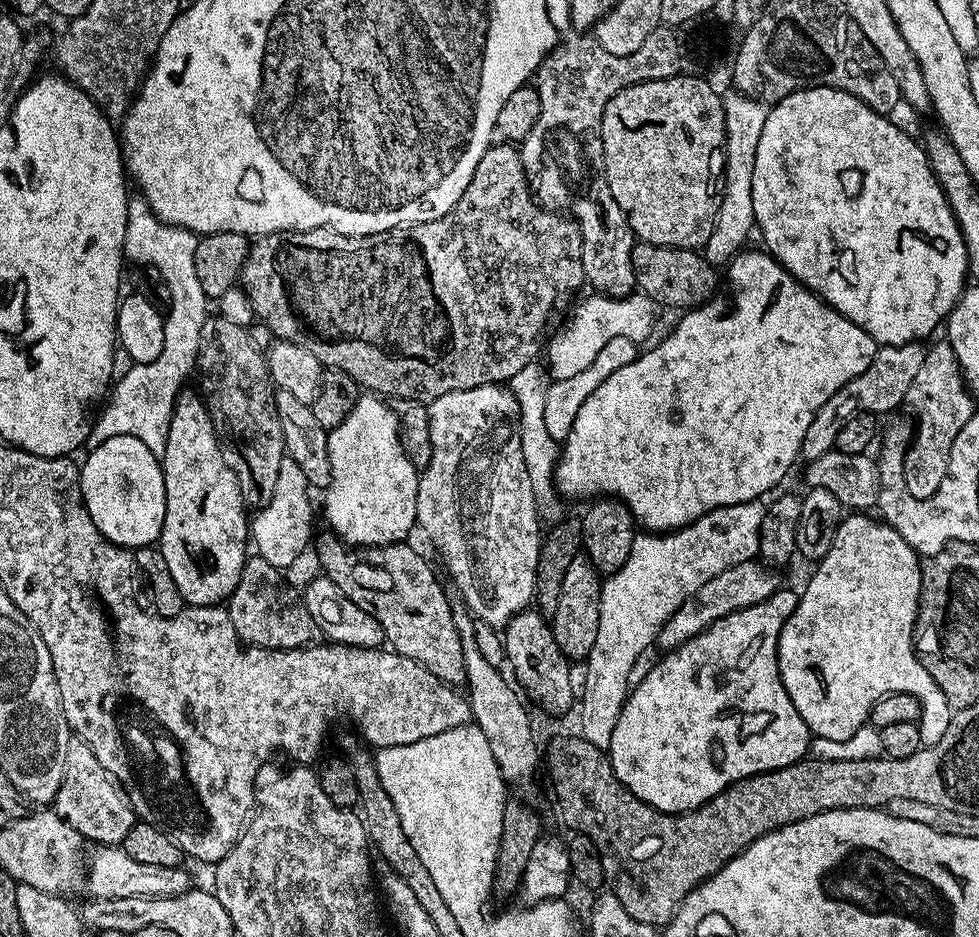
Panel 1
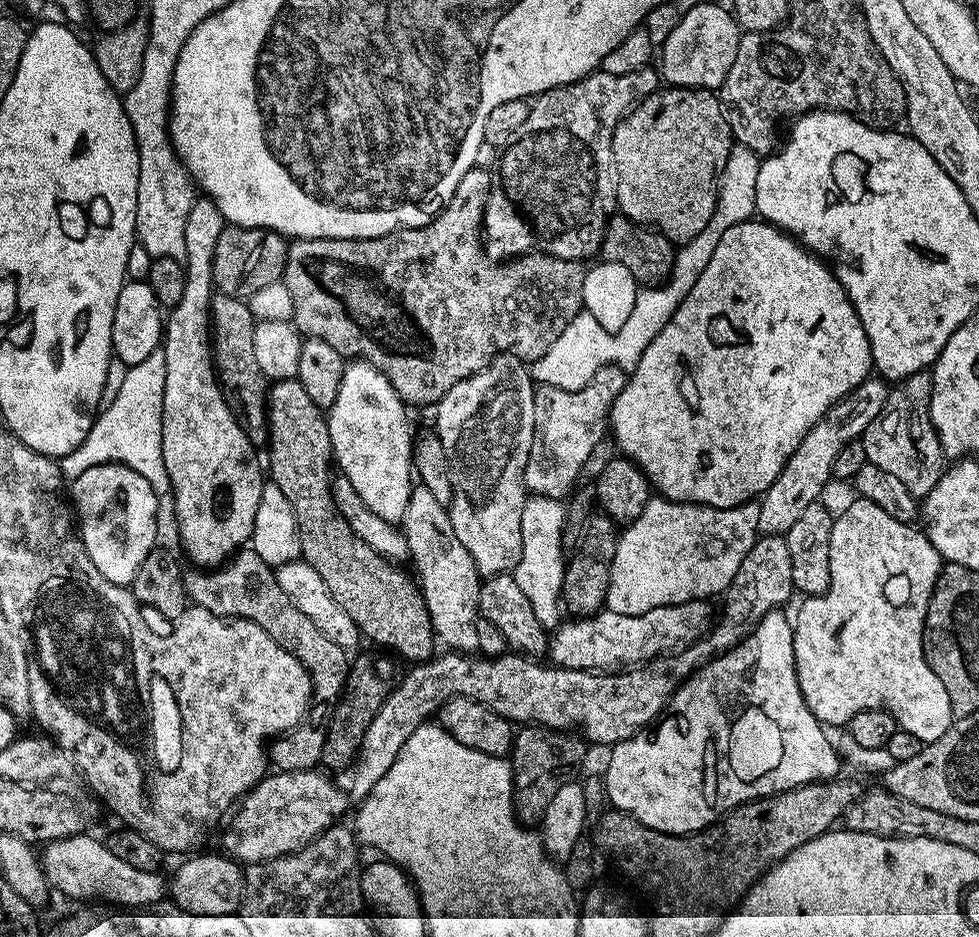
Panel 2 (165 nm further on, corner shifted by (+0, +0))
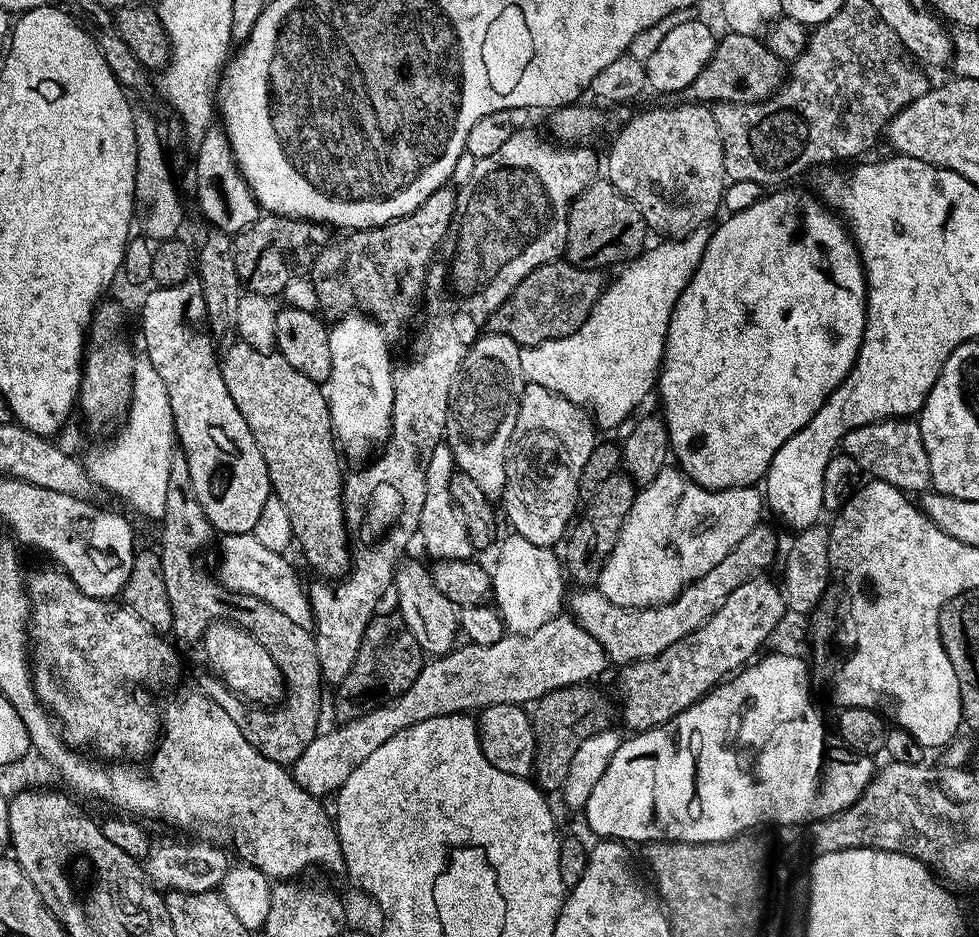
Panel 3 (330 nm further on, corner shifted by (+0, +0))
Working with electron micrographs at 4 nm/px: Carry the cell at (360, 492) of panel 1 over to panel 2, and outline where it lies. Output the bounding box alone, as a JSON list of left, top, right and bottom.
[327,360,414,522]

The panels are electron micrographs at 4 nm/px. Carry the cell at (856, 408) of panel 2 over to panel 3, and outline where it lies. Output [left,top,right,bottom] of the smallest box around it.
[567,524,776,666]

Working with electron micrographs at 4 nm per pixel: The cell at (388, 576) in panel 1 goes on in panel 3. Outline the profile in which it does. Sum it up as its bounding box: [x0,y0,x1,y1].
[219,342,353,577]

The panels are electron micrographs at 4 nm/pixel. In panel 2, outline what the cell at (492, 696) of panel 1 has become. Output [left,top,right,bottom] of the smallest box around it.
[402,486,482,653]

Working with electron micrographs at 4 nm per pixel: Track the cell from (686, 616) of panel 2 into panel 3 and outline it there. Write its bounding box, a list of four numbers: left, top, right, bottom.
[291,614,606,797]

